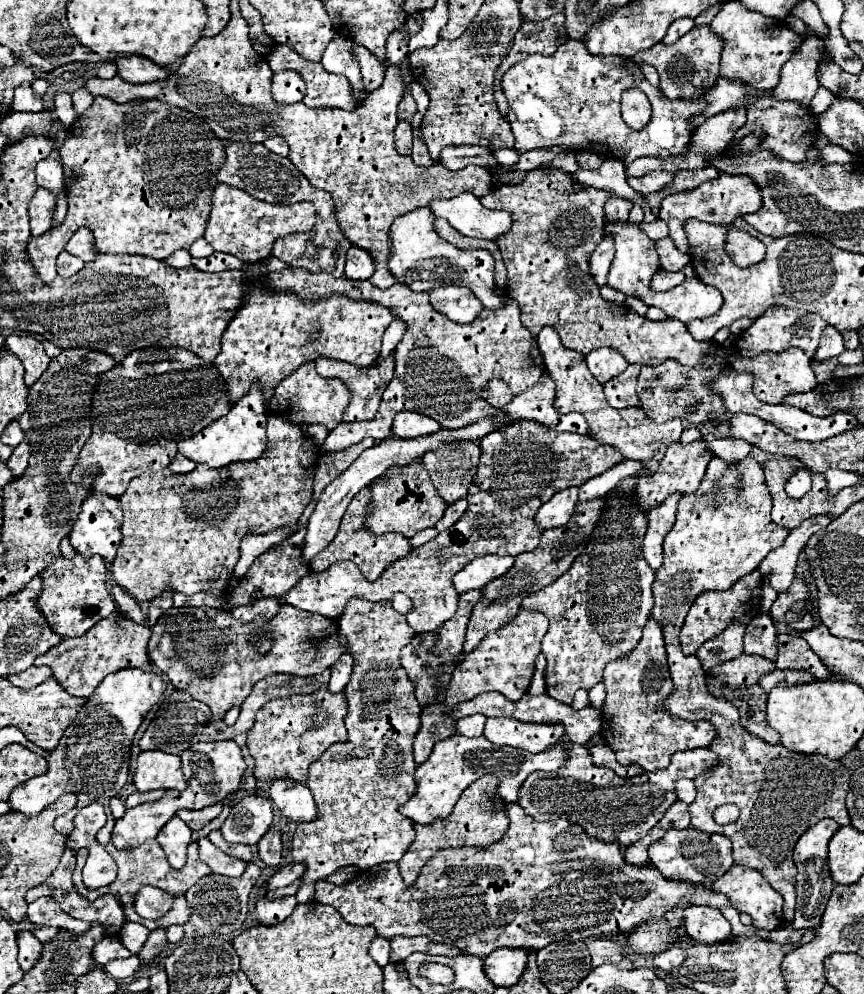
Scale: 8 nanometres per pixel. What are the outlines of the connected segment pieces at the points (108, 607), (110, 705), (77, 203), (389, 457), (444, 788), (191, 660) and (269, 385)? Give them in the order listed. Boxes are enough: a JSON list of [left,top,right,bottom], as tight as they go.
[[39,555,115,637],[7,667,167,835],[27,97,223,283],[303,419,499,563],[399,735,567,823],[149,603,347,721],[215,259,391,403]]

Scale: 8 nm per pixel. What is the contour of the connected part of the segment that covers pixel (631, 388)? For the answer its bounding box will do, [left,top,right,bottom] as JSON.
[603,365,639,409]

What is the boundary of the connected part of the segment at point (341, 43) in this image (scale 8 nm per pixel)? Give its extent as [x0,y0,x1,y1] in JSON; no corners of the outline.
[321,35,367,103]

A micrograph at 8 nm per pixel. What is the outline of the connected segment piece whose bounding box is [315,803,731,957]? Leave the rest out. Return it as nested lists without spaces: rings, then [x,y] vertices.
[[[517,803],[505,805],[509,817],[509,829],[503,839],[491,847],[449,847],[439,849],[421,869],[417,881],[407,887],[397,871],[397,863],[379,863],[367,871],[359,871],[353,881],[333,885],[319,881],[315,887],[315,901],[333,905],[345,921],[353,925],[373,925],[377,935],[385,939],[401,937],[429,937],[435,943],[445,943],[461,949],[461,953],[485,957],[499,947],[523,947],[539,951],[553,941],[579,941],[591,935],[629,931],[631,927],[647,921],[649,917],[663,917],[675,911],[681,901],[687,905],[731,907],[731,901],[713,891],[711,887],[697,883],[671,881],[655,867],[635,867],[625,863],[617,843],[589,839],[587,833],[569,823],[567,819],[539,823]]]

